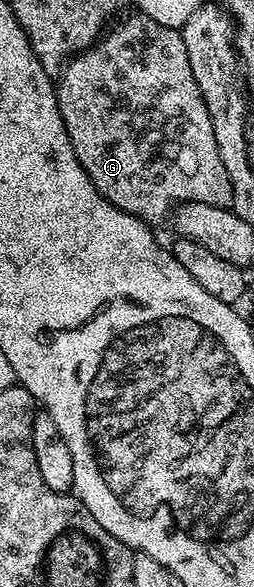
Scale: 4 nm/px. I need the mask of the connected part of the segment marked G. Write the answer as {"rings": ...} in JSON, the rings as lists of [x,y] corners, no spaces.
{"rings":[[[135,16],[128,17],[125,21],[117,20],[95,45],[85,49],[83,53],[76,54],[58,74],[58,80],[55,82],[58,111],[62,115],[66,135],[70,135],[74,155],[78,155],[78,163],[82,165],[82,171],[90,175],[90,183],[94,183],[96,190],[110,203],[114,203],[114,207],[132,213],[139,221],[155,223],[163,217],[165,220],[174,203],[181,201],[210,203],[214,207],[227,209],[232,203],[230,175],[226,175],[226,167],[222,167],[222,155],[218,155],[218,143],[214,143],[214,129],[210,127],[210,113],[206,111],[206,105],[198,91],[198,83],[194,83],[194,71],[190,71],[190,55],[186,55],[184,34],[178,29],[162,27],[162,23],[154,23],[154,19],[149,17]]]}

